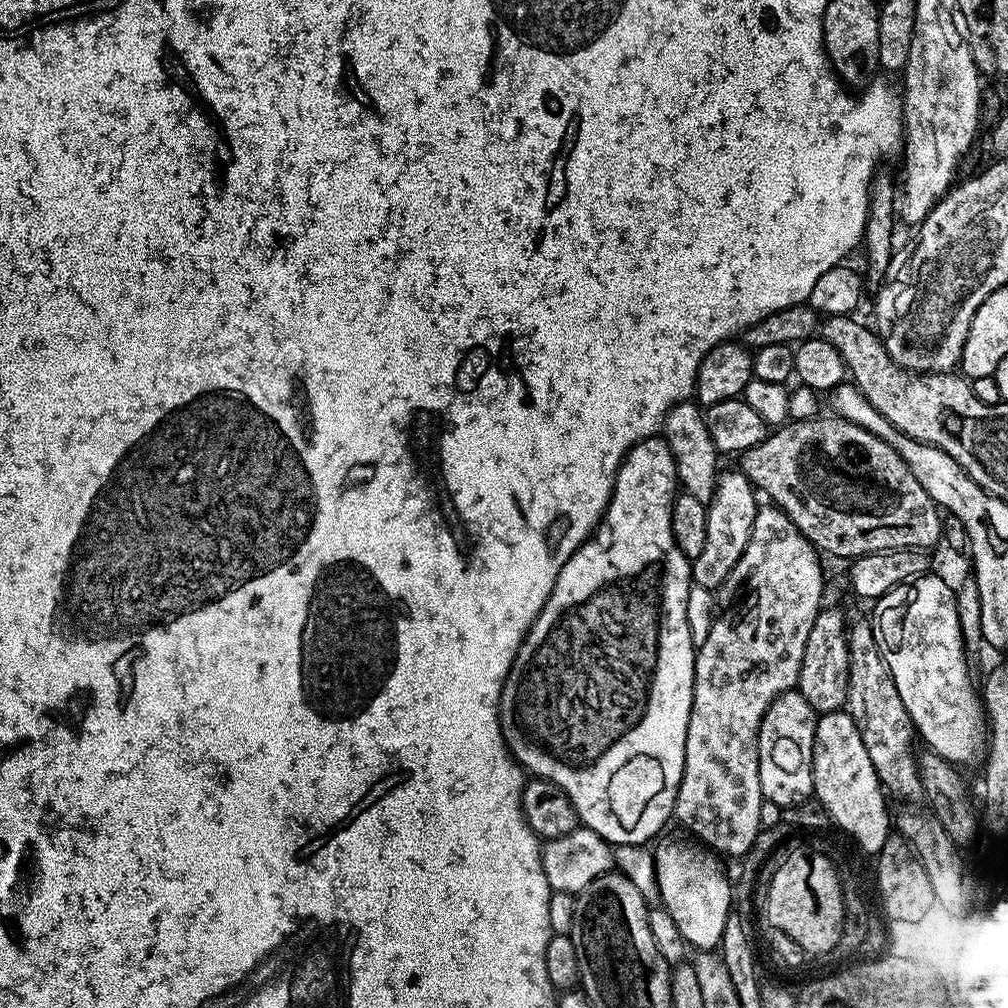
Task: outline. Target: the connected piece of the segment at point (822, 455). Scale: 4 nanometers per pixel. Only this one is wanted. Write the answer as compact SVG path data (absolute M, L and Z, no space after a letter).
M800 418L797 424L791 424L787 425L788 464L748 464L743 465L742 471L761 493L769 496L765 497L775 507L790 517L797 532L813 548L832 556L855 558L873 552L932 550L941 543L941 513L935 501L919 484L906 461L880 436L843 418L824 421Z

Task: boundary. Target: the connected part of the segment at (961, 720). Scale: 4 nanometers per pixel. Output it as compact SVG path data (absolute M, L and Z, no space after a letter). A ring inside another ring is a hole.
M935 574L917 575L903 584L890 589L885 596L875 601L876 608L870 613L874 642L878 646L880 656L886 662L890 674L894 678L894 686L898 686L898 694L902 694L902 702L910 714L915 731L925 740L931 751L937 752L951 764L965 766L976 755L986 748L986 713L981 699L972 690L972 680L968 677L968 668L960 655L966 649L957 612L957 593L942 578Z

